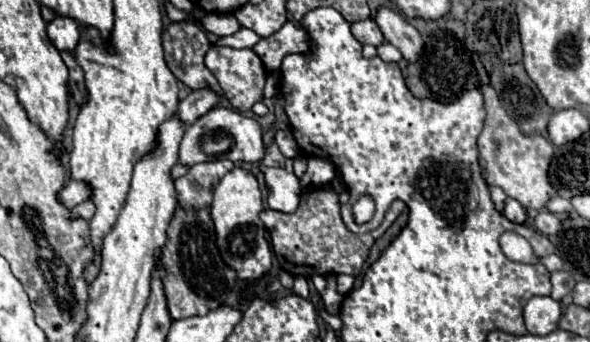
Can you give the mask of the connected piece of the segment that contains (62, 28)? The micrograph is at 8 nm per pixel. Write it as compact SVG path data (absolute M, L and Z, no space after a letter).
M53 19L47 25L47 35L51 39L51 43L57 47L57 51L69 51L75 55L77 43L81 39L81 31L77 27L77 23L73 23L73 19Z

